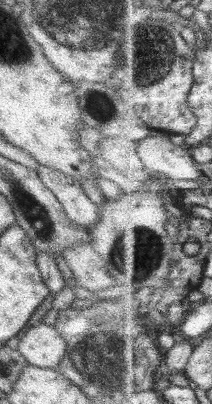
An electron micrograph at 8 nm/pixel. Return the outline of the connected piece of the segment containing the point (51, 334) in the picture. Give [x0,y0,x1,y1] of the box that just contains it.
[17,323,66,369]

